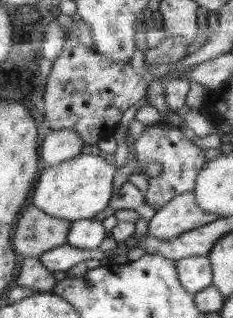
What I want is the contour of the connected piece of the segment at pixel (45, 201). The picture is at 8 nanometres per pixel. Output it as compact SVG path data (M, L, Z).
M84 154L65 162L43 167L35 182L37 190L33 190L33 204L48 215L76 221L91 219L108 207L113 194L113 176L117 167L106 162L101 155Z

